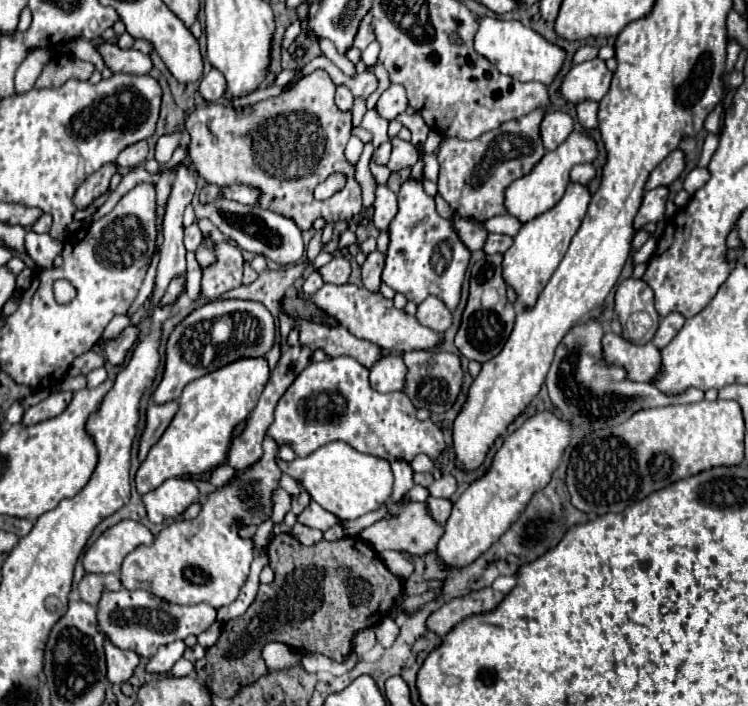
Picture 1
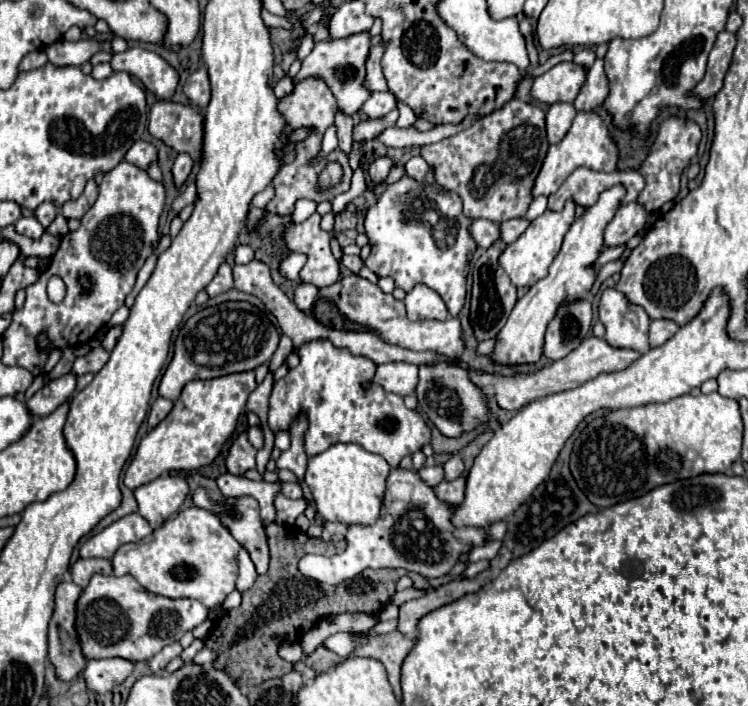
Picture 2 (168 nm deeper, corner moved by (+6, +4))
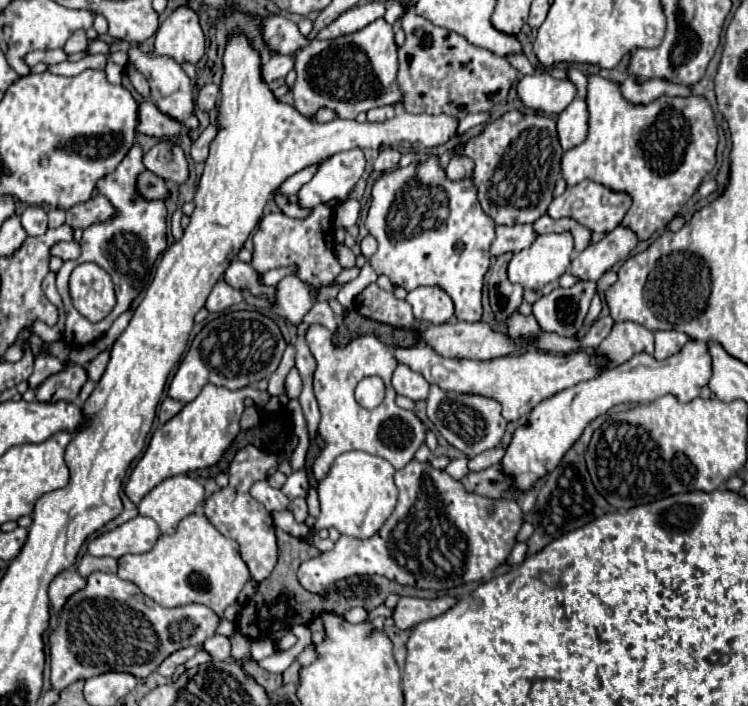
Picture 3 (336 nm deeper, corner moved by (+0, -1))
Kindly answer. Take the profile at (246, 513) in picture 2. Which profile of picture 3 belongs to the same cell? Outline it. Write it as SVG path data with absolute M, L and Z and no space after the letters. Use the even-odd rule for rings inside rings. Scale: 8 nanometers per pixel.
M246 445L244 449L240 449L234 455L234 459L230 463L230 469L228 469L230 483L224 489L220 489L218 493L210 495L204 505L204 515L210 519L210 523L222 535L238 541L240 555L242 555L244 563L248 565L252 579L256 579L256 581L264 581L272 573L272 569L278 561L278 547L270 513L266 511L266 507L260 501L254 501L254 497L250 497L248 491L250 491L252 483L266 479L268 469L276 467L276 465L278 463L276 463L274 453L264 453L264 451L256 449L254 445Z

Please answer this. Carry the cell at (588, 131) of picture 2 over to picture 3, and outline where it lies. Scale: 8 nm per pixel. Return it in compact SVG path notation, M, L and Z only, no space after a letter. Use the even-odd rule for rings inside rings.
M588 75L588 135L586 139L564 151L562 155L562 177L566 185L576 185L578 181L590 179L602 183L614 191L632 195L632 207L628 209L622 225L634 229L638 239L648 239L658 229L682 209L682 205L696 193L704 175L712 171L716 163L716 143L718 131L712 109L704 97L660 97L650 105L632 105L622 99L618 83L602 79L600 75Z

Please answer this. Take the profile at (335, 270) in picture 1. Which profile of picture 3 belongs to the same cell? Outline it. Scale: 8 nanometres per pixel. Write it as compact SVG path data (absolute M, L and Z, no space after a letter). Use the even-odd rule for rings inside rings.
M326 205L314 207L314 213L300 221L292 219L284 213L264 215L256 233L254 233L254 257L252 267L260 273L266 273L276 267L298 265L298 279L310 287L332 285L342 271L342 265L334 253L334 225L332 225L332 209Z

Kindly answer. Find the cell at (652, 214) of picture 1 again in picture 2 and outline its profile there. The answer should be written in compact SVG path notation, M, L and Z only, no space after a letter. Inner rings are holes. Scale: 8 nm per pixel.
M638 202L620 206L604 230L604 248L624 246L634 234L638 234L644 228L648 216L650 214Z

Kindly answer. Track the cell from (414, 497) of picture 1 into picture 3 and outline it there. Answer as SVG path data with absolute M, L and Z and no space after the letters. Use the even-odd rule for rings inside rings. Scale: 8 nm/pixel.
M460 457L460 459L452 459L450 463L448 463L448 467L444 469L452 479L456 479L456 481L460 481L466 473L468 473L468 469L466 469L466 461L468 461L468 457Z

